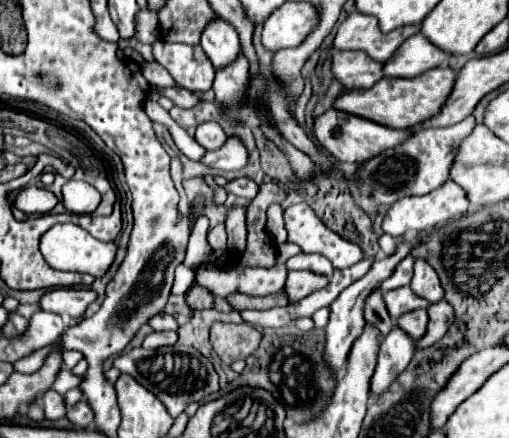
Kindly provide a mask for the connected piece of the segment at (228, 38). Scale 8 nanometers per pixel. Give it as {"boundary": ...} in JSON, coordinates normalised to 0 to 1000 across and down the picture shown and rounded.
{"boundary":[[[432,39],[420,43],[409,66],[401,66],[393,103],[424,162],[456,148],[472,126],[472,94],[464,84],[464,71]]]}

